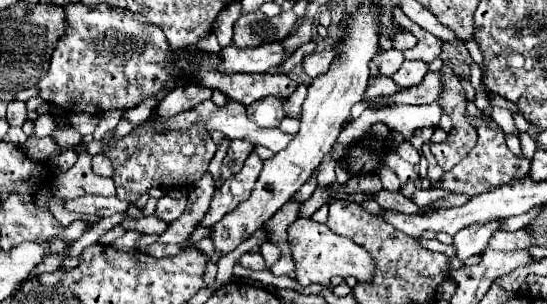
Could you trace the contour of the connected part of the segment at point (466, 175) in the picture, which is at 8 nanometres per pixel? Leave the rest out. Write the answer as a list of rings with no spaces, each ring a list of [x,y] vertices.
[[[477,119],[475,125],[479,131],[477,145],[471,149],[471,153],[465,157],[465,161],[461,161],[449,173],[443,175],[443,181],[439,185],[441,189],[447,189],[451,193],[465,193],[465,195],[473,197],[473,195],[485,193],[489,187],[499,187],[503,183],[509,183],[513,177],[525,177],[529,173],[531,161],[527,161],[523,155],[517,157],[509,151],[509,147],[505,145],[505,133],[501,131],[501,127],[497,123],[485,125],[485,121]]]

